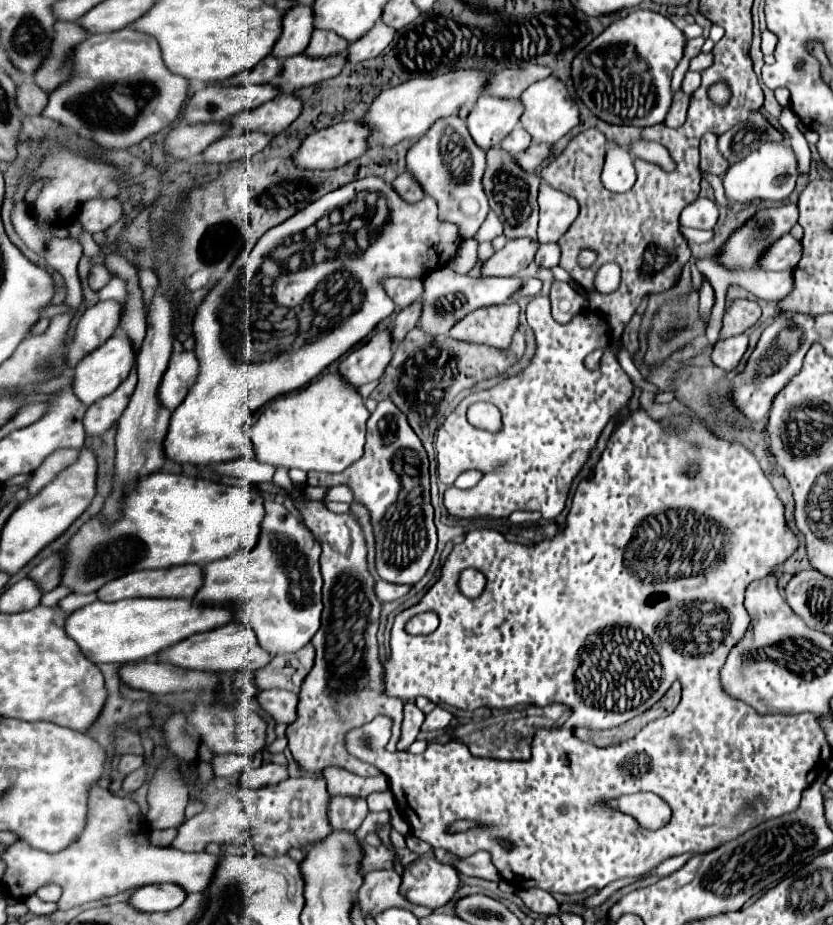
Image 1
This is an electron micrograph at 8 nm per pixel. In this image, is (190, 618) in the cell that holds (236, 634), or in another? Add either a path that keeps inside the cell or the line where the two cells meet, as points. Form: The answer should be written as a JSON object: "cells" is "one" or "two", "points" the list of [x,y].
{"cells":"two","points":[[158,655],[163,649],[172,647],[175,643],[195,635],[195,633],[210,631],[233,621]]}

